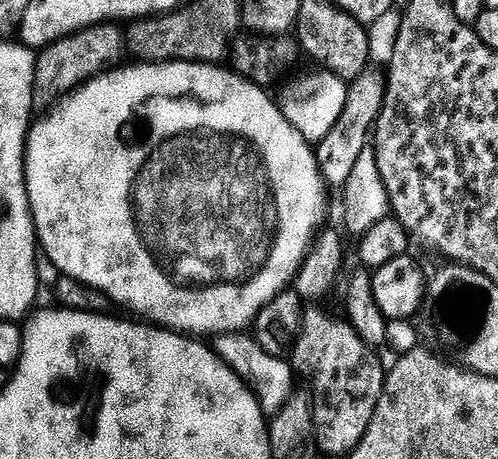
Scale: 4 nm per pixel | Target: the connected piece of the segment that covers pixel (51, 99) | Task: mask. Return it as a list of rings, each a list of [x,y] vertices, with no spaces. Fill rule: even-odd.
[[[107,22],[73,32],[70,36],[60,38],[41,49],[37,53],[34,66],[35,109],[53,109],[70,93],[77,92],[82,85],[95,80],[111,66],[117,65],[118,55],[123,55],[125,46],[126,38],[123,29],[117,23]]]

